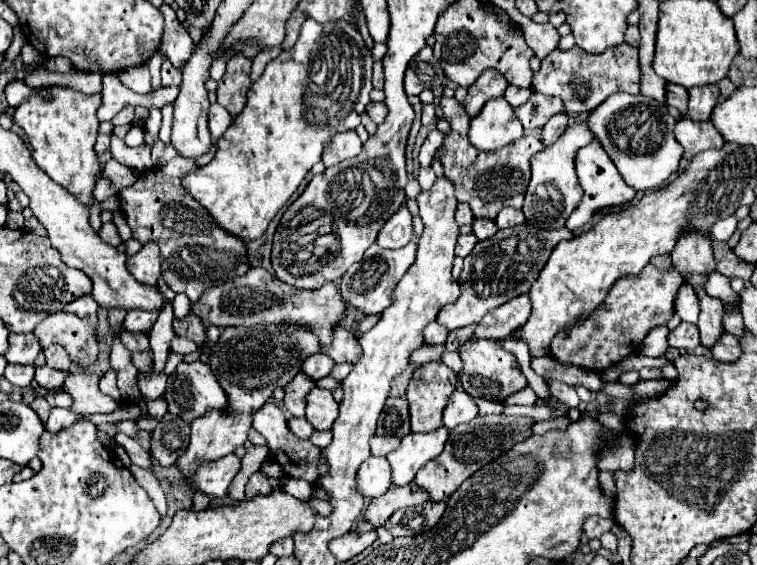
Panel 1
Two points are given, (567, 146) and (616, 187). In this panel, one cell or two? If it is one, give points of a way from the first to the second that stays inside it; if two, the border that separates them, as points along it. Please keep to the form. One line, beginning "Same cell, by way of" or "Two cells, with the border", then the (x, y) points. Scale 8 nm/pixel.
Two cells, with the border (565, 227), (568, 218), (579, 206), (581, 195), (583, 195), (575, 167), (577, 153), (584, 146), (588, 146), (588, 144), (596, 140)

